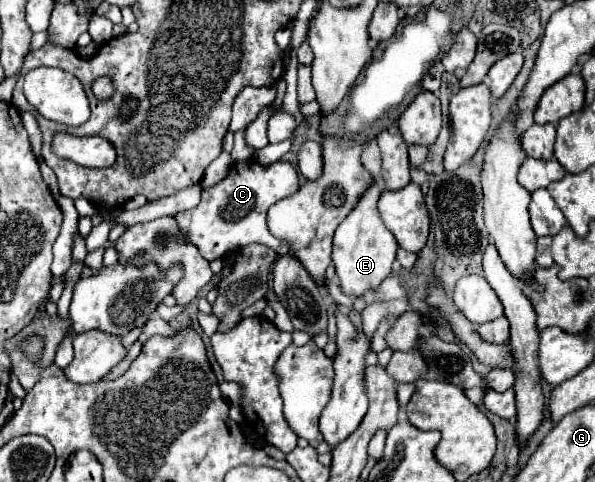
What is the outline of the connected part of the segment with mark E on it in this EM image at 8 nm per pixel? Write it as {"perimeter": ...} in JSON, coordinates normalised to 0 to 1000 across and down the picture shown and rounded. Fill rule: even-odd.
{"perimeter":[[[627,376],[603,409],[587,450],[580,450],[570,463],[560,492],[560,550],[566,558],[573,600],[583,612],[613,612],[620,600],[637,595],[637,587],[657,562],[657,546],[664,541],[664,525],[671,508],[661,483],[637,454],[637,438],[634,438],[637,409],[640,409],[640,388],[634,384],[634,376]]]}

